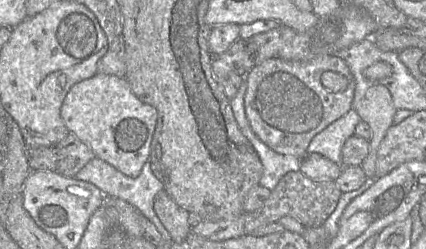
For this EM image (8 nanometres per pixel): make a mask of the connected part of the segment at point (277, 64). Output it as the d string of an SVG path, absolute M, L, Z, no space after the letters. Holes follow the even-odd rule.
M321 55L309 61L285 60L275 56L254 65L244 80L244 107L251 129L269 148L284 155L293 155L301 159L305 157L312 138L353 107L355 80L346 61L336 55ZM325 71L344 75L348 79L347 88L335 93L327 91L321 83L322 73Z

